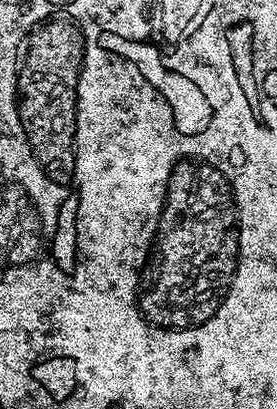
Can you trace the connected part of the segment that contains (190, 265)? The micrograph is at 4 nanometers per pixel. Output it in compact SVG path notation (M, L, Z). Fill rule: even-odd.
M191 158L172 168L160 225L138 289L140 313L157 328L197 328L212 319L224 298L240 254L232 185L212 164Z

